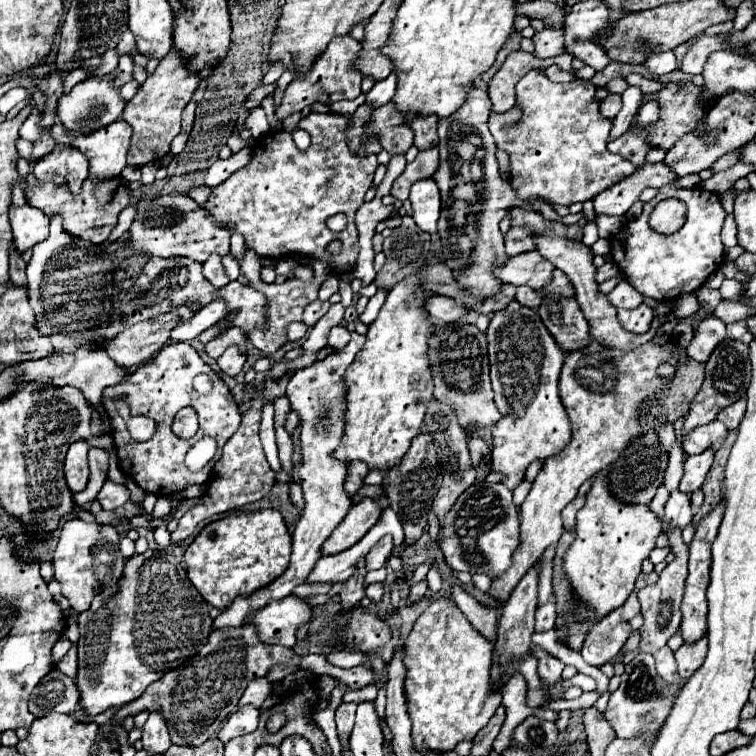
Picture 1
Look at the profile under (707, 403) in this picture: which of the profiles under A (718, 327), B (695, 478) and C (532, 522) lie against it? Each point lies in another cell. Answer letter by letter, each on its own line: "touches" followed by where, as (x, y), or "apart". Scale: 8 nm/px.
A: touches (714, 348)
B: apart
C: touches (697, 391)

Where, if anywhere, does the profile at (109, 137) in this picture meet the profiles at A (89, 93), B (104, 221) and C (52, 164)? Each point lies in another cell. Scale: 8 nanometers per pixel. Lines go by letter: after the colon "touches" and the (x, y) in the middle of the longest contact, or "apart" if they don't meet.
A: touches (82, 135)
B: touches (102, 180)
C: touches (80, 151)

